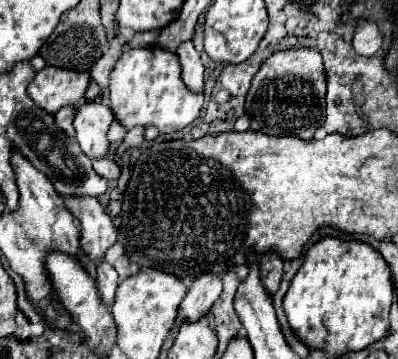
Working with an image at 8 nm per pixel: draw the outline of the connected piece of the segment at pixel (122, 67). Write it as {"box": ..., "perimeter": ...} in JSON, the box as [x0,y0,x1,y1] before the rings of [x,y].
{"box":[108,47,204,133],"perimeter":[[[160,47],[126,51],[110,75],[108,99],[114,117],[122,123],[122,127],[132,129],[136,125],[154,125],[160,133],[180,131],[190,125],[204,103],[202,93],[194,95],[184,85],[178,55]]]}

